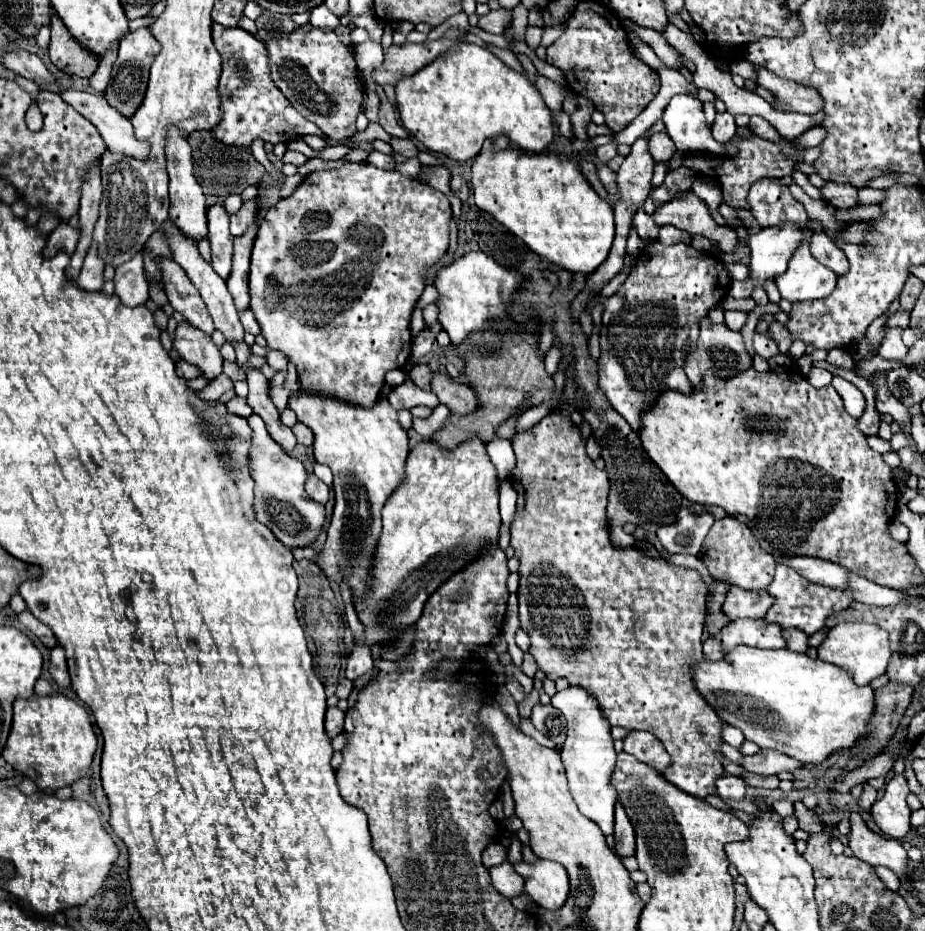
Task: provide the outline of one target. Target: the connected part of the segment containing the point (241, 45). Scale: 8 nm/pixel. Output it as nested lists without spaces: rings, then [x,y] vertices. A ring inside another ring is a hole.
[[[215,23],[213,43],[223,57],[223,73],[219,79],[223,119],[211,131],[215,139],[241,147],[249,147],[255,137],[261,137],[269,143],[289,143],[303,135],[319,135],[325,139],[325,133],[315,123],[299,115],[297,109],[287,101],[287,97],[283,97],[283,93],[275,89],[275,83],[267,73],[269,61],[265,45],[257,37],[239,27],[227,29]]]

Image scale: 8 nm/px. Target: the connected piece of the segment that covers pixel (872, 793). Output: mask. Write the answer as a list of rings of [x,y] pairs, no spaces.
[[[867,783],[862,784],[862,786],[863,793],[860,797],[860,806],[862,809],[870,811],[873,803],[876,801],[877,798],[877,790],[872,789],[872,787]]]

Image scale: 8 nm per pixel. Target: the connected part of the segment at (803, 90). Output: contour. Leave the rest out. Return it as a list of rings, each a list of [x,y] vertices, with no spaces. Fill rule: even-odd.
[[[757,67],[757,75],[759,75],[759,85],[777,95],[775,109],[809,113],[809,115],[823,109],[821,95],[813,87],[799,85],[795,81],[787,81],[787,79],[777,77],[775,73],[771,73],[763,67]]]

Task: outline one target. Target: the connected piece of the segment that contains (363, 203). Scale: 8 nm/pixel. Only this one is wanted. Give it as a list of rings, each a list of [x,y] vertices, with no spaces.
[[[345,163],[341,169],[315,171],[303,179],[303,183],[297,187],[297,191],[291,197],[281,199],[275,207],[271,207],[265,213],[251,255],[251,275],[249,275],[251,305],[249,307],[261,325],[261,335],[267,339],[267,347],[279,349],[289,355],[289,361],[295,363],[297,373],[301,377],[301,387],[305,391],[333,395],[337,399],[345,399],[363,407],[373,405],[373,401],[381,395],[385,373],[391,369],[401,369],[411,355],[413,337],[409,333],[409,319],[419,295],[425,289],[421,269],[433,265],[437,259],[445,255],[449,247],[449,221],[451,221],[451,205],[443,193],[435,191],[431,185],[423,185],[415,179],[403,177],[397,171],[377,169],[369,163]]]

